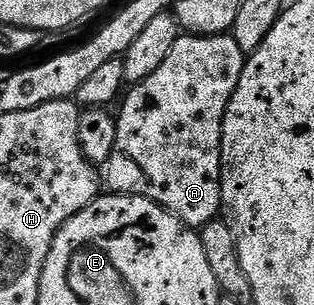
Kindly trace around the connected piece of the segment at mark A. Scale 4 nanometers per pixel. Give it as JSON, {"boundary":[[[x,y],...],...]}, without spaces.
{"boundary":[[[231,33],[180,34],[166,61],[146,81],[129,86],[119,104],[120,115],[115,116],[118,137],[114,137],[114,153],[110,153],[106,164],[107,190],[118,195],[146,197],[193,229],[214,221],[221,214],[222,125],[245,62],[246,52],[238,49],[238,41],[234,41]]]}

